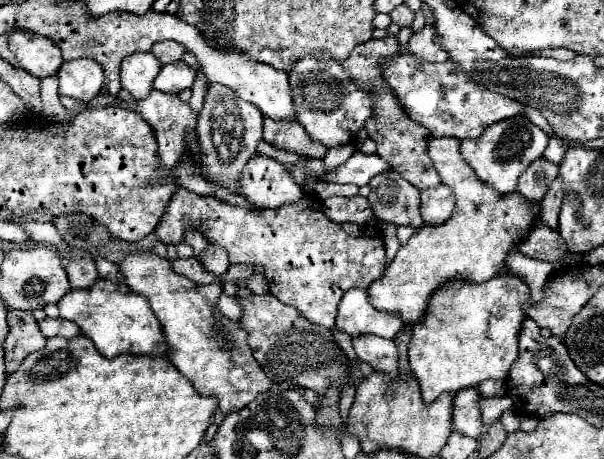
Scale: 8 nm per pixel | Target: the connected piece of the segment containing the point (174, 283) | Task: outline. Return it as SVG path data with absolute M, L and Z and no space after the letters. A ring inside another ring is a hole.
M144 252L128 254L122 260L120 272L126 286L132 292L144 296L160 320L166 342L170 346L170 362L194 384L202 396L214 396L218 400L218 408L224 414L242 410L258 394L272 386L252 356L252 350L246 342L248 334L240 328L238 322L228 320L216 312L214 304L222 294L220 280L214 282L214 286L198 286L196 282L176 274L170 260ZM234 368L238 368L238 374L232 374Z

